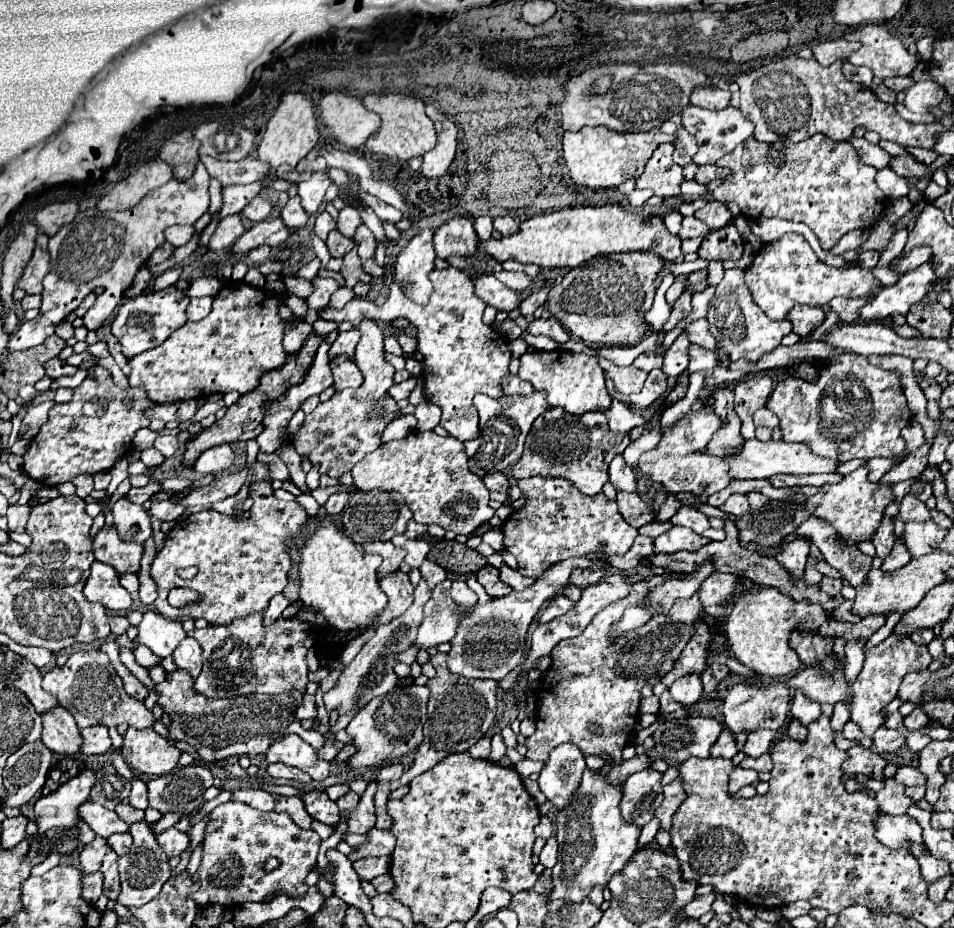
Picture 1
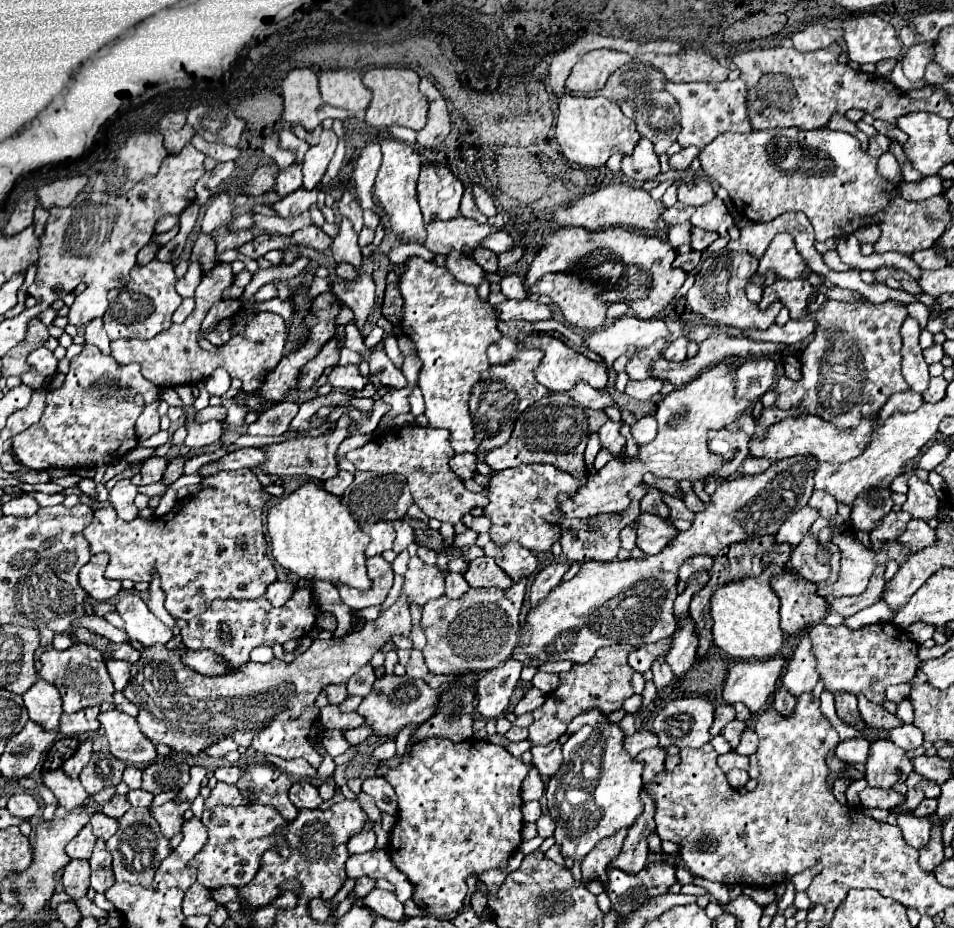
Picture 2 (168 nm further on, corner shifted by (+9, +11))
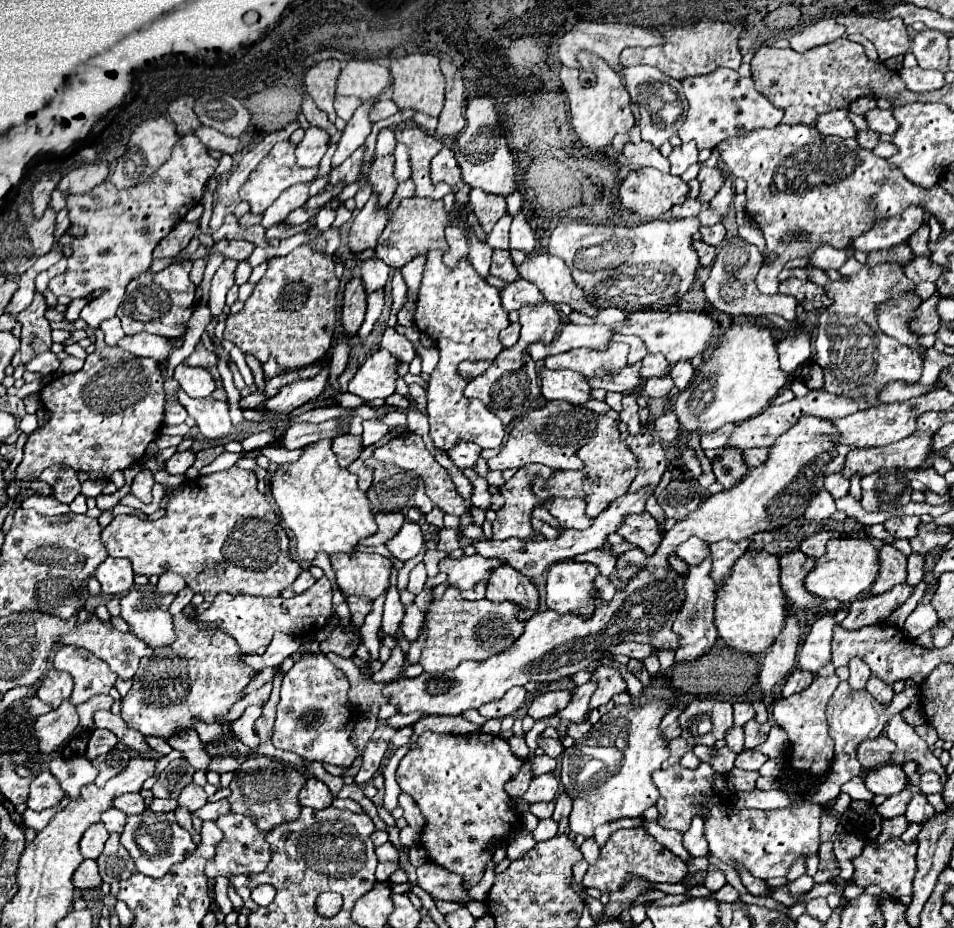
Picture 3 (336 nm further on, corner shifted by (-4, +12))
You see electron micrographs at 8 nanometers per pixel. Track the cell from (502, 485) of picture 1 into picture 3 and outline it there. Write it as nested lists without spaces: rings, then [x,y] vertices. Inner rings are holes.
[[[461,441],[459,445],[455,445],[453,449],[447,451],[447,455],[451,457],[451,461],[463,471],[467,467],[473,467],[475,461],[479,459],[479,453],[481,453],[481,447],[475,445],[475,443],[465,443]]]

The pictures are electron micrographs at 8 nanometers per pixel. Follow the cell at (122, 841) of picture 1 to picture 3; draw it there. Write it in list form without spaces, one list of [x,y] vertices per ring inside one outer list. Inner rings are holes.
[[[109,809],[101,815],[101,821],[105,823],[107,831],[109,833],[119,833],[119,835],[125,829],[125,819],[127,819],[127,815],[123,811],[117,811],[117,809]]]

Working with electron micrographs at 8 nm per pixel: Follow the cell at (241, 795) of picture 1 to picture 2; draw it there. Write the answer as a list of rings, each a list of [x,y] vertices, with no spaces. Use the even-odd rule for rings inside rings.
[[[218,782],[212,788],[212,792],[210,792],[210,796],[208,796],[204,806],[212,808],[212,806],[218,806],[218,804],[222,804],[222,806],[240,806],[240,804],[246,804],[246,800],[240,798],[240,792],[232,784]]]

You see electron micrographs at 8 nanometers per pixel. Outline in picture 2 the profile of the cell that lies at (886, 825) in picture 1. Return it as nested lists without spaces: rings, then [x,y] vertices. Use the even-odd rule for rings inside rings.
[[[864,788],[862,792],[858,792],[862,806],[866,808],[882,808],[882,810],[890,810],[892,806],[900,806],[900,802],[904,802],[904,796],[898,794],[894,788],[884,790],[884,788]]]

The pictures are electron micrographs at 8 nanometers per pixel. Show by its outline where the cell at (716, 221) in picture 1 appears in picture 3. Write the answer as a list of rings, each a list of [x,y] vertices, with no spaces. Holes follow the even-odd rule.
[[[703,167],[699,171],[699,175],[697,175],[697,181],[701,185],[701,191],[699,191],[699,197],[697,199],[701,203],[709,203],[717,195],[717,191],[723,187],[725,177],[723,177],[723,171],[717,169],[717,167],[713,167],[713,169]]]

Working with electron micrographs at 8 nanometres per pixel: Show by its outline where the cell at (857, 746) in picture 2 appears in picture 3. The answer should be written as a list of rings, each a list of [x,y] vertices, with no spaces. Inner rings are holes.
[[[877,737],[877,739],[863,741],[863,743],[857,747],[855,755],[857,755],[857,761],[861,763],[861,767],[871,769],[871,767],[877,765],[877,763],[889,761],[893,749],[895,749],[895,745],[893,745],[891,741],[887,741],[887,737]]]

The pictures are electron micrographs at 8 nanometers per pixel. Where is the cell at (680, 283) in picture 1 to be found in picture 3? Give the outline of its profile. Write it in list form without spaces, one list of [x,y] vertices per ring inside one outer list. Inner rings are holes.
[[[702,240],[693,241],[692,245],[695,251],[697,251],[697,254],[699,255],[700,265],[706,267],[713,263],[716,257],[716,249],[715,247],[713,248],[711,247],[710,249],[710,245],[707,245],[705,242],[700,241]],[[713,252],[714,252],[714,258],[711,261],[710,257],[713,256]]]

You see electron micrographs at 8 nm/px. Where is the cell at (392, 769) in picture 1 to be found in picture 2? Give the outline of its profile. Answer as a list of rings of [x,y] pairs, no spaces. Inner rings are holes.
[[[386,740],[384,744],[380,744],[380,746],[374,750],[374,758],[378,758],[378,760],[388,760],[388,758],[394,758],[394,756],[396,756],[394,740]]]

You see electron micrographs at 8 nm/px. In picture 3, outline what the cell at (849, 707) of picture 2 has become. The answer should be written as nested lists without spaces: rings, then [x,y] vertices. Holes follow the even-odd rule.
[[[853,659],[853,661],[849,663],[849,671],[851,671],[851,677],[849,677],[849,685],[851,685],[851,689],[855,689],[855,691],[865,689],[867,679],[871,677],[869,667],[867,667],[861,659]]]

